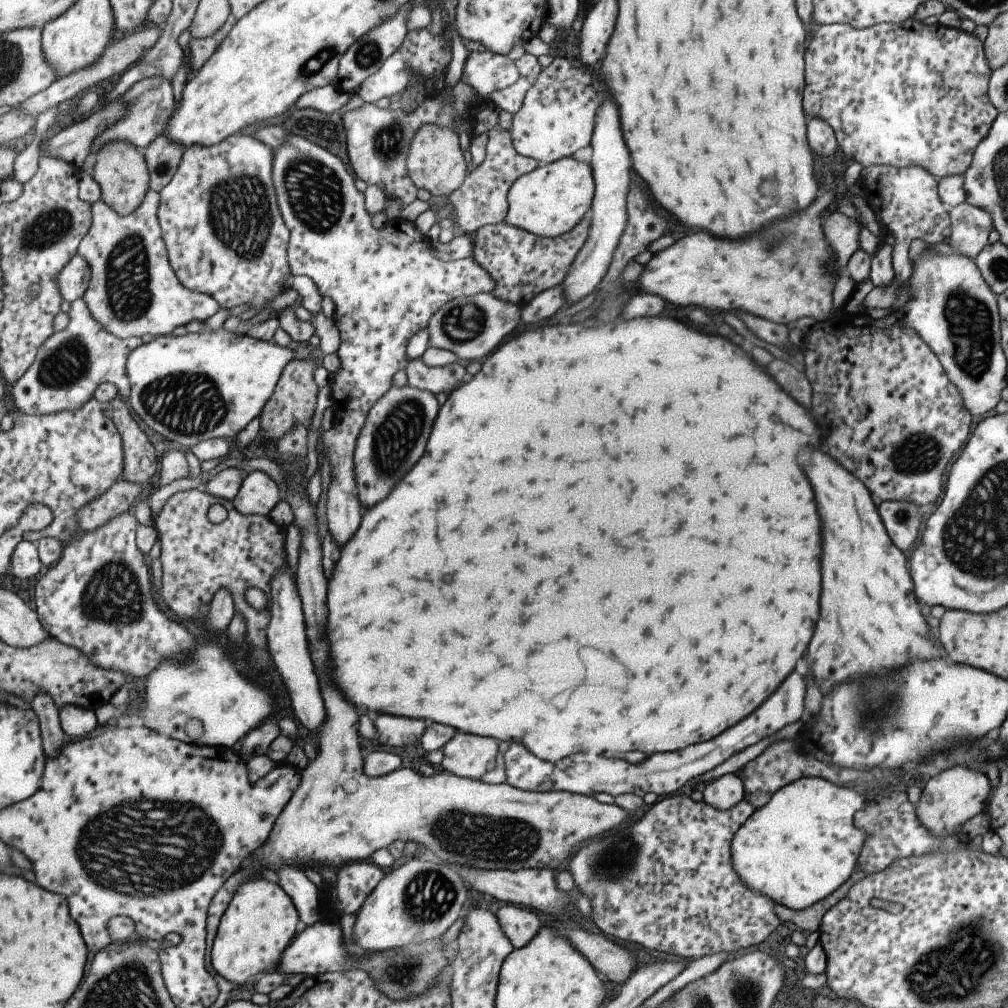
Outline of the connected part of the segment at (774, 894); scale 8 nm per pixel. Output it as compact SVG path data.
M812 776L782 786L734 832L730 861L739 882L793 910L823 900L856 870L866 835L854 825L854 814L868 797Z

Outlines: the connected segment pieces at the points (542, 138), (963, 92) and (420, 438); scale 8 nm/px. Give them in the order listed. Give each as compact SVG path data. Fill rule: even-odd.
M562 54L540 70L539 76L527 90L520 109L512 116L510 144L521 156L536 160L537 164L549 164L575 154L579 148L590 144L593 132L593 116L599 107L599 94L591 86L591 78L585 68L571 66Z
M914 16L897 24L879 23L864 29L856 29L846 24L835 23L823 25L813 30L805 46L805 88L803 88L803 114L807 120L821 118L833 131L839 152L849 157L853 162L859 162L862 167L872 168L875 165L887 167L923 167L937 180L940 177L962 175L972 159L973 149L985 138L989 127L998 112L989 102L988 80L991 74L987 66L982 45L982 38L977 33L965 33L961 29L949 28L937 22L931 25L923 24Z
M404 385L400 388L389 387L367 411L352 454L360 510L381 502L387 490L391 490L391 486L395 486L395 482L401 480L403 474L407 474L407 470L419 460L419 454L425 452L427 436L440 409L437 406L435 395Z

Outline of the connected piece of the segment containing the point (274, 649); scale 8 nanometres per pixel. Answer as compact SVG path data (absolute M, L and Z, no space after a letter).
M284 552L284 566L276 571L270 582L270 621L267 626L267 644L269 644L271 660L275 662L275 670L279 672L279 678L287 690L287 698L289 698L295 718L299 720L301 726L315 730L325 718L325 708L323 708L323 700L321 700L317 680L313 674L313 666L311 666L307 646L305 646L300 598L296 585L293 584L287 570Z

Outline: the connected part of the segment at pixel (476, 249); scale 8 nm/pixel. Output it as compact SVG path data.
M585 215L575 226L553 238L538 237L526 230L501 221L483 225L474 232L471 258L494 279L489 293L503 302L517 305L527 304L536 294L559 286L565 278L570 264L579 249L588 239L590 216Z

